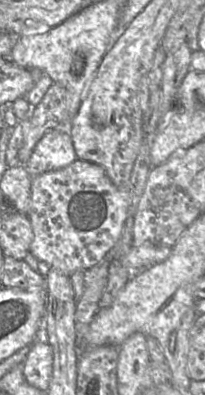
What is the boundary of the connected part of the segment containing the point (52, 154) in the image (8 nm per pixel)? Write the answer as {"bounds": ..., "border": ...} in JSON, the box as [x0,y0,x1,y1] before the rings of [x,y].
{"bounds":[23,131,77,177],"border":[[[50,131],[35,146],[29,160],[23,165],[31,177],[68,166],[77,160],[72,138],[68,131]]]}

